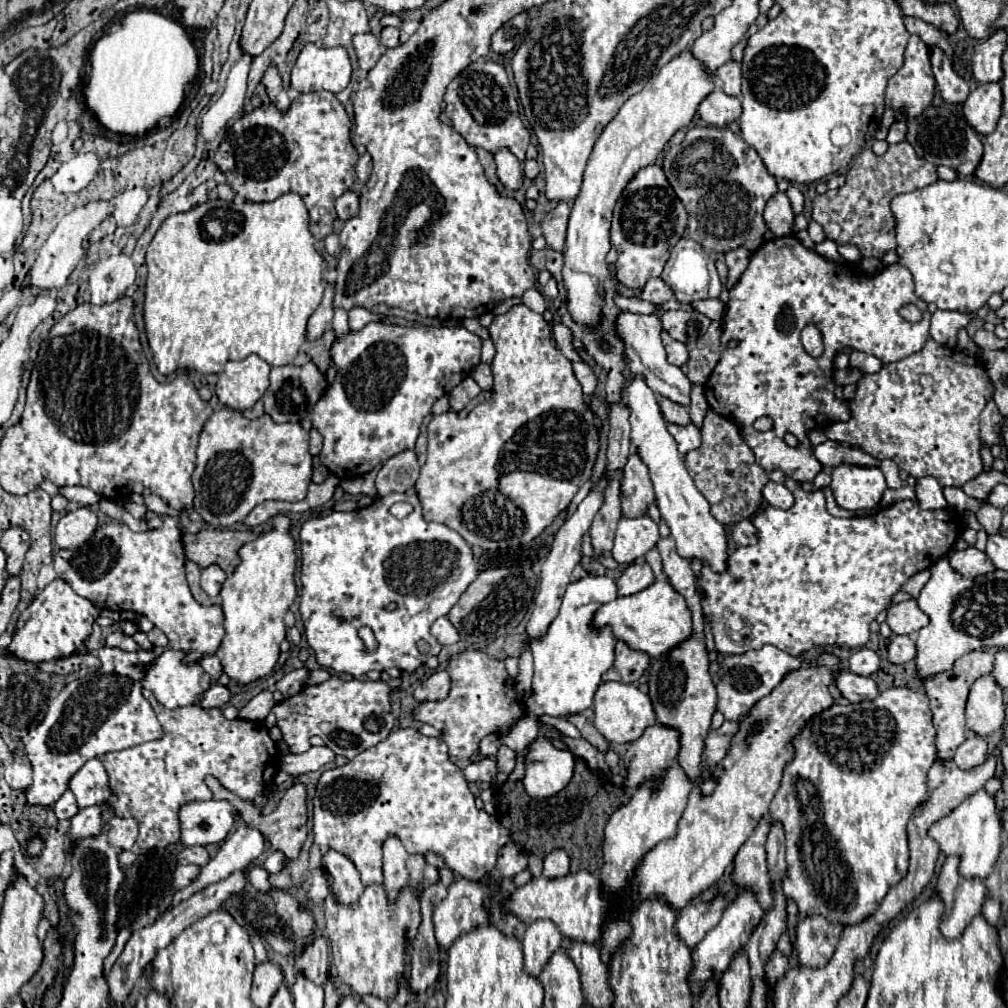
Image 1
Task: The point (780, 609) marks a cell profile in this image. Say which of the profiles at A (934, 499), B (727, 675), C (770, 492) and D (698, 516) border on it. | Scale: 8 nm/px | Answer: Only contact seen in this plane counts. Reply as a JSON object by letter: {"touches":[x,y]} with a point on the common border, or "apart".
{"A":{"touches":[928,508]},"B":{"touches":[762,647]},"C":{"touches":[779,507]},"D":{"touches":[713,569]}}

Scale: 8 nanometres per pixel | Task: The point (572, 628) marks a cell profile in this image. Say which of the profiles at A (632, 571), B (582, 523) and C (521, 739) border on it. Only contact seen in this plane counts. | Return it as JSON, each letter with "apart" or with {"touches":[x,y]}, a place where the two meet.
{"A":{"touches":[616,588]},"B":{"touches":[557,615]},"C":{"touches":[532,716]}}

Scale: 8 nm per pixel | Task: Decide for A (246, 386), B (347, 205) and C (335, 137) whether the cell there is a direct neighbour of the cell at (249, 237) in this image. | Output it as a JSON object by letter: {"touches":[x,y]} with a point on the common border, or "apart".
{"A":{"touches":[246,357]},"B":"apart","C":{"touches":[304,205]}}

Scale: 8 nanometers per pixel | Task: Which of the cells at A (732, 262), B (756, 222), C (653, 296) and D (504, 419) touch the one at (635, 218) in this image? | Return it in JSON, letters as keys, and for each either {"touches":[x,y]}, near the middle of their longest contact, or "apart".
{"A":"apart","B":{"touches":[676,196]},"C":{"touches":[648,280]},"D":"apart"}

